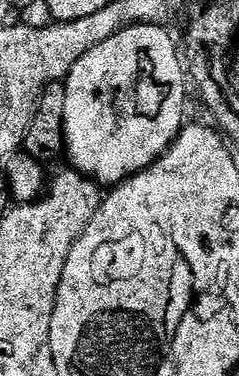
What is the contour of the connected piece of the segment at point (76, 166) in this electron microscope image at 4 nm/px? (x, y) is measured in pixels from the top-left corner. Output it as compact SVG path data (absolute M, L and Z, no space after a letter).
M135 24L132 28L126 28L117 34L113 34L113 38L105 38L105 42L101 42L101 46L93 46L93 50L89 50L81 58L77 58L73 70L69 70L65 81L67 85L65 90L65 126L63 127L65 156L66 159L71 159L70 167L74 171L80 172L83 176L88 176L88 178L94 180L100 186L122 184L130 176L136 176L137 173L144 172L150 164L154 164L159 157L166 154L171 143L179 137L179 133L185 127L183 107L187 104L189 80L185 75L185 64L181 59L181 52L177 47L176 37L174 40L165 29L166 27L157 24Z

